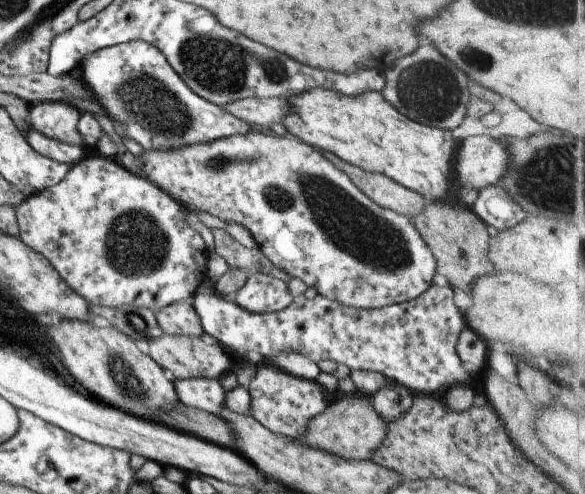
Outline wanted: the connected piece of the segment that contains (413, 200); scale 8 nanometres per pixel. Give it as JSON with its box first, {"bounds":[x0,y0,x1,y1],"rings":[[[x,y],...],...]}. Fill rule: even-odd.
{"bounds":[312,147,424,219],"rings":[[[317,147],[312,148],[320,152],[336,169],[343,171],[346,177],[349,177],[353,184],[374,203],[386,209],[392,209],[396,213],[402,213],[402,215],[406,215],[410,219],[412,215],[420,213],[424,208],[424,199],[416,191],[402,187],[400,183],[392,181],[392,179],[381,173],[370,173],[364,171],[364,169],[354,167],[334,157],[329,151]]]}

